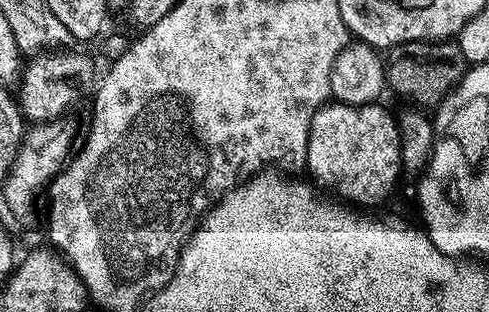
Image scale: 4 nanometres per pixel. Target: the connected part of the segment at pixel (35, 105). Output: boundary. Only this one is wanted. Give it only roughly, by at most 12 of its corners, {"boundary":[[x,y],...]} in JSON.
{"boundary":[[70,51],[25,66],[16,101],[27,122],[65,118],[93,86],[94,61]]}

